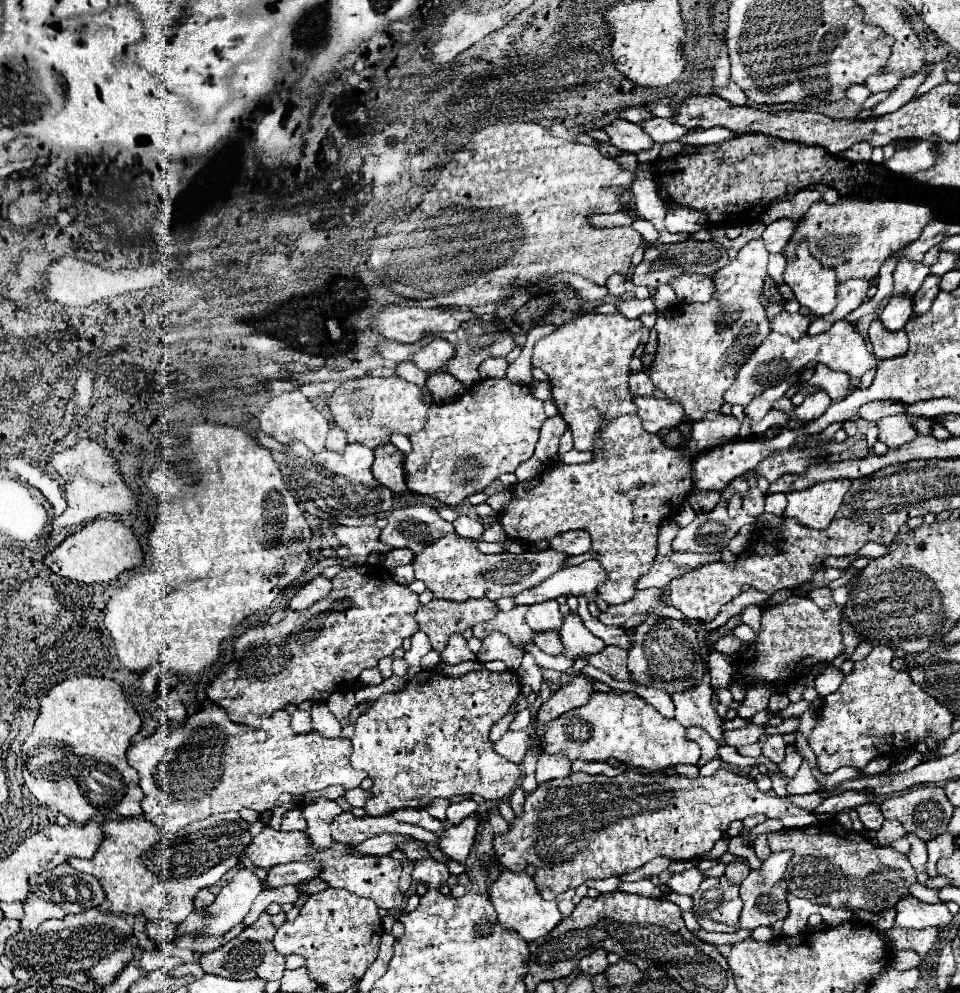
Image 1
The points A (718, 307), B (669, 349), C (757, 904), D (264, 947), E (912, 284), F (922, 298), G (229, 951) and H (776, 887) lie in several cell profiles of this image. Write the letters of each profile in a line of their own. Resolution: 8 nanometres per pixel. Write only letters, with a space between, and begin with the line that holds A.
A B
C H
D G
E
F

